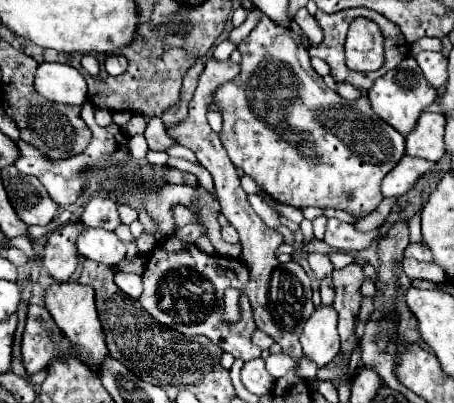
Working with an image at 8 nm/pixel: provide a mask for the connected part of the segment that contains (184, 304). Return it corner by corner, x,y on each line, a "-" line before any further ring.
167,238
157,244
149,256
149,264
143,274
143,294
139,302
143,308
161,324
181,334
203,334
223,352
233,354
241,360
253,360
261,356
261,348
251,342
255,322
247,296
241,296
241,320
237,324
221,322
223,314
223,290
227,286
243,290
249,282
249,268
239,258
209,256
195,244
183,244
175,238

